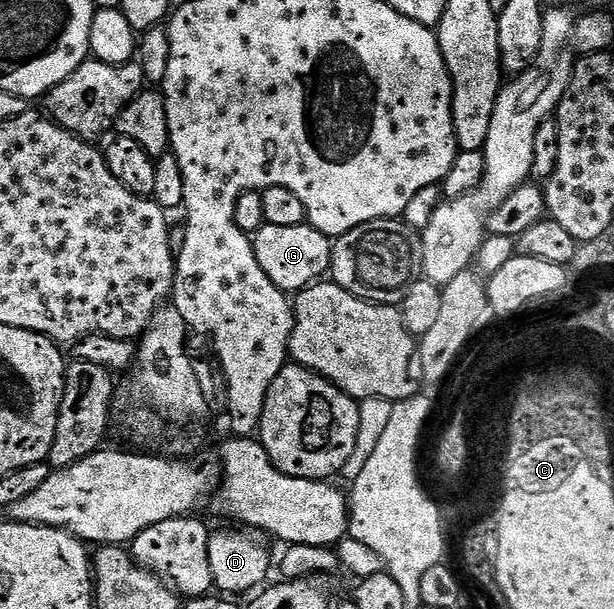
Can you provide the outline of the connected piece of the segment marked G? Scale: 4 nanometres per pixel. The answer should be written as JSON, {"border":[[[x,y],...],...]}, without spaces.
{"border":[[[309,222],[300,225],[272,225],[266,223],[253,232],[252,242],[260,269],[268,273],[268,281],[287,293],[303,291],[311,283],[319,282],[330,270],[330,258],[334,252],[331,236],[317,231]]]}

